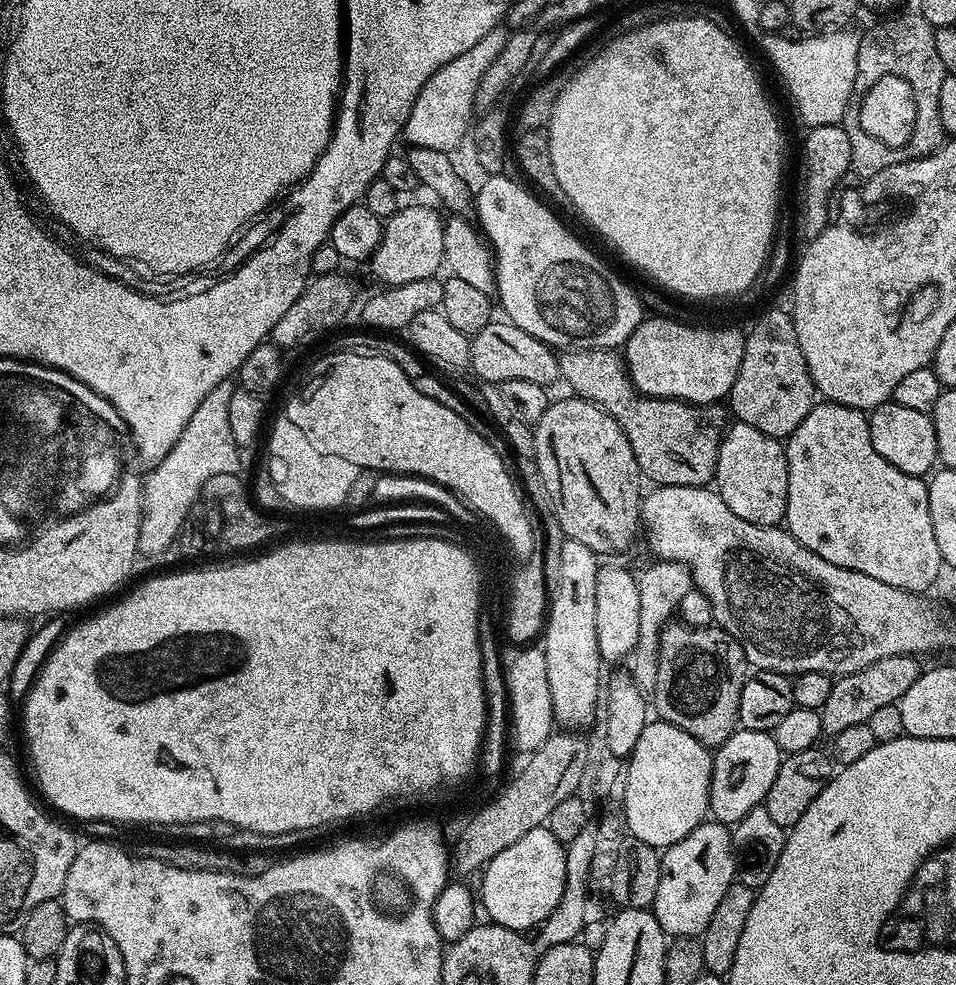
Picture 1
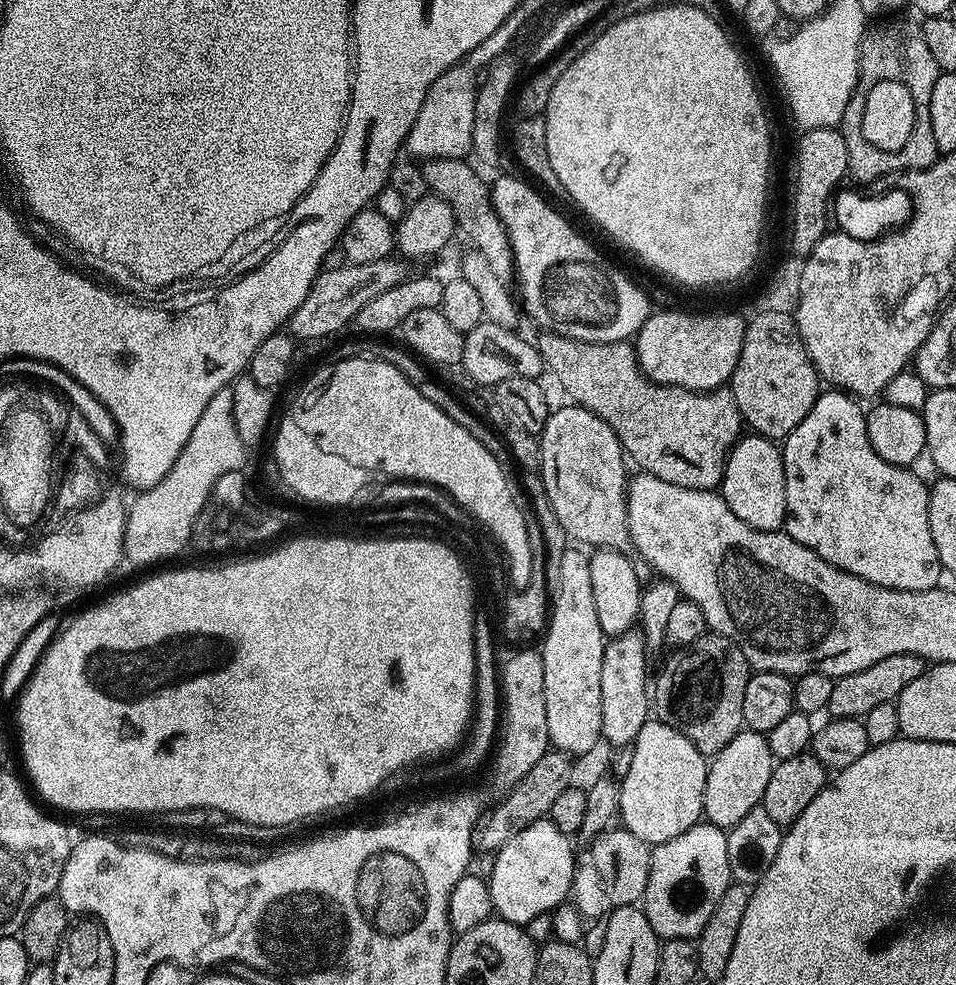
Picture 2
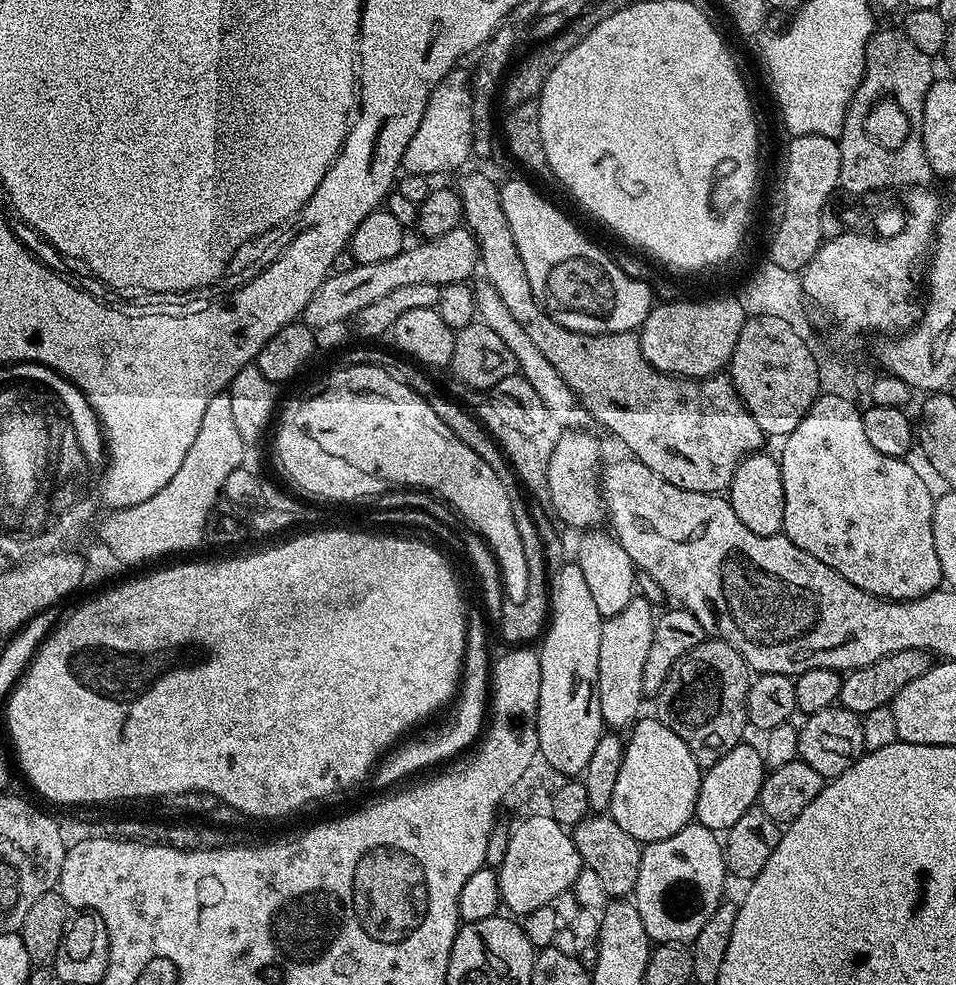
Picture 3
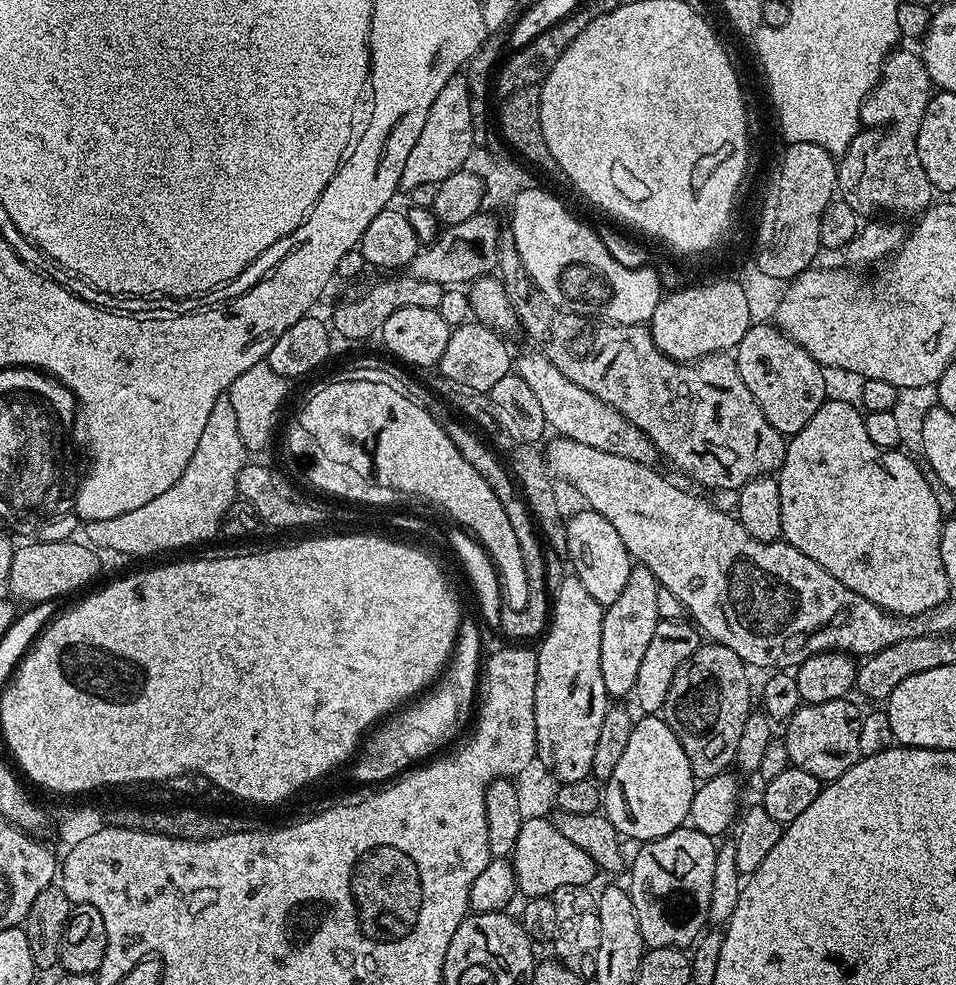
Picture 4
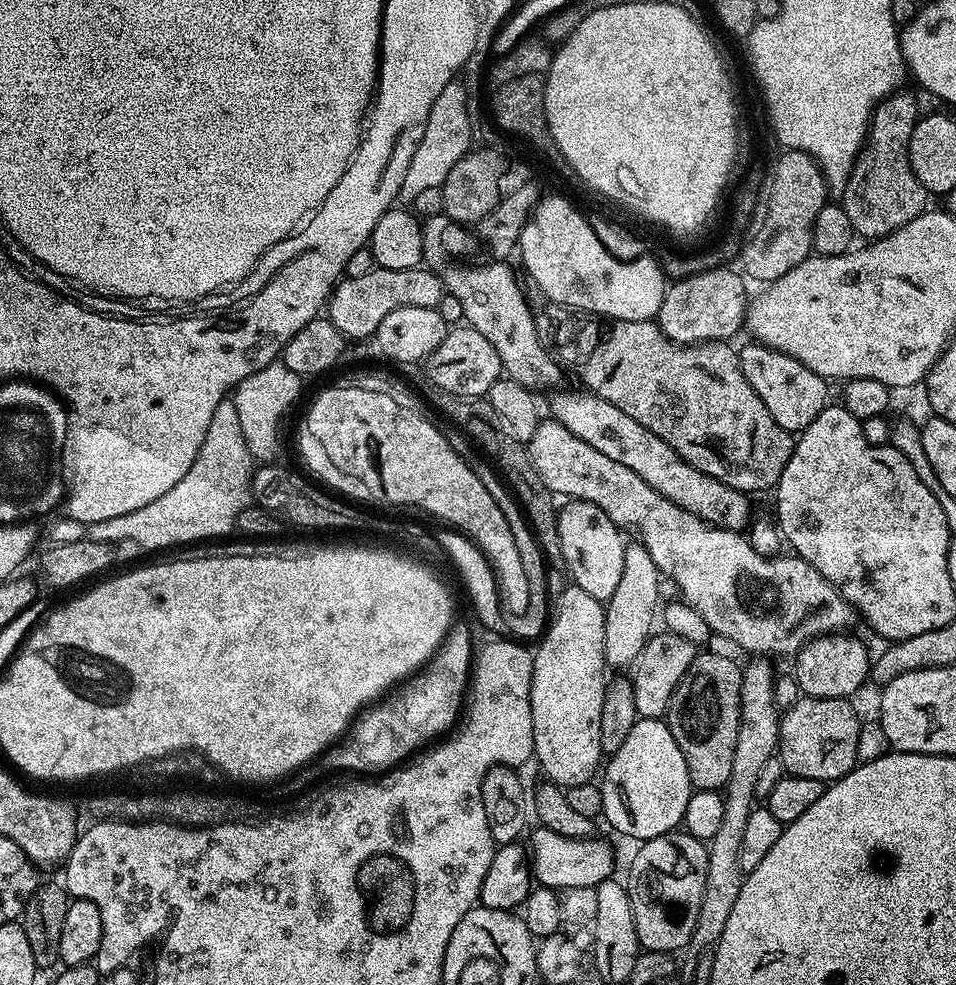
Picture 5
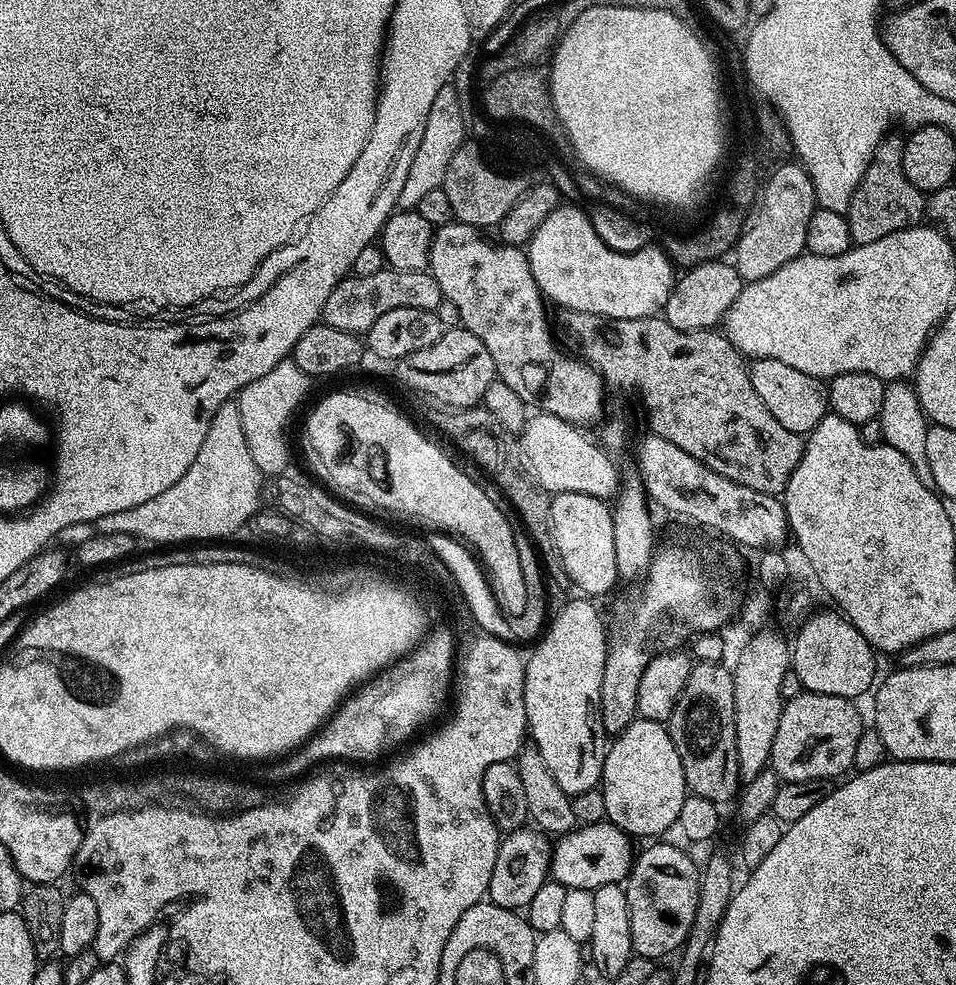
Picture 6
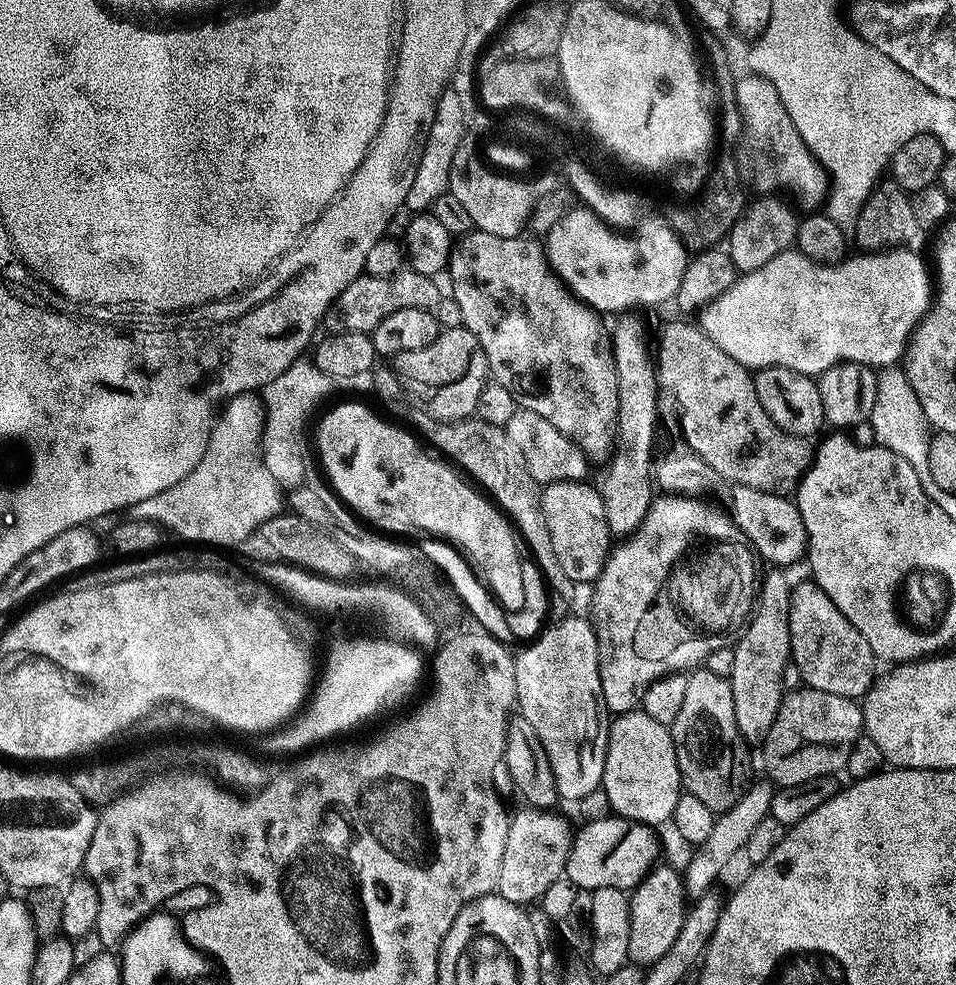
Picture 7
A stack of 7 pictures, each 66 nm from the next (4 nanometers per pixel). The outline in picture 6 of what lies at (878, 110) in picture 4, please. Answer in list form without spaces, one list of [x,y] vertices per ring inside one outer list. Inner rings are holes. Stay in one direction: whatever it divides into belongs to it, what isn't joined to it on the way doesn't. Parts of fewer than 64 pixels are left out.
[[[899,139],[881,140],[866,174],[858,182],[846,213],[849,234],[856,244],[878,242],[878,238],[886,238],[886,234],[919,225],[925,219],[925,193],[916,189],[903,173],[902,154],[903,143]]]

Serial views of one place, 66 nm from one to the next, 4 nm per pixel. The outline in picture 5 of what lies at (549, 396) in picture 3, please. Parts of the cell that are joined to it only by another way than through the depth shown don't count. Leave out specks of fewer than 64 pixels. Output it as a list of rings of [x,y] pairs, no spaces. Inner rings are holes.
[[[579,391],[554,395],[550,402],[551,417],[587,445],[594,446],[594,450],[599,450],[614,462],[629,467],[652,489],[670,498],[675,505],[682,506],[684,510],[708,523],[722,525],[732,531],[742,532],[747,529],[753,512],[749,502],[751,499],[745,493],[690,466],[662,438],[610,402],[587,391]]]

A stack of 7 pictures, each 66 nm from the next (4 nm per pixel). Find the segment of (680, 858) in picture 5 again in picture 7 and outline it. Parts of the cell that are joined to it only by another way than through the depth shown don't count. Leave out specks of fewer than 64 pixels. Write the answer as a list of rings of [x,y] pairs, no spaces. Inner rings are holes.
[[[653,867],[643,880],[630,892],[630,950],[631,963],[650,966],[658,962],[674,946],[674,938],[682,930],[684,916],[690,907],[689,897],[684,891],[684,878],[672,868]]]

